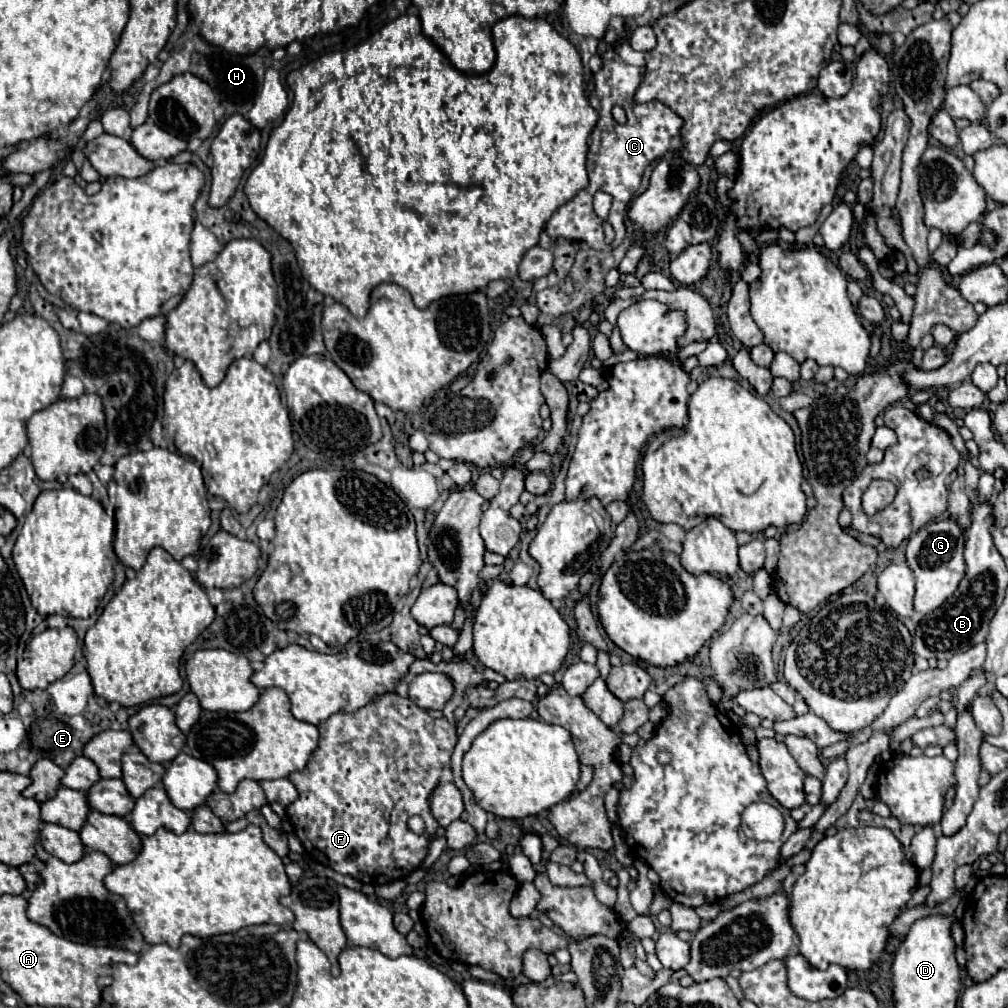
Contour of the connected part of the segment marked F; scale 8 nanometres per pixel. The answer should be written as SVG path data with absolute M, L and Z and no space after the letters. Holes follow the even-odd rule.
M394 692L390 694L382 694L380 698L376 698L374 702L370 702L368 706L352 712L352 714L334 714L330 716L326 722L318 724L318 730L320 730L320 744L318 744L318 750L312 754L310 762L306 764L304 770L300 772L292 772L288 778L296 784L298 792L300 792L300 798L296 802L292 802L288 808L286 808L286 814L294 826L294 832L296 836L300 838L302 846L306 848L306 852L322 866L330 866L334 872L340 872L340 874L348 874L360 882L366 882L366 884L386 884L386 882L392 882L392 880L402 880L406 878L408 874L412 874L416 868L420 868L420 864L424 862L426 854L428 854L428 848L430 848L430 840L434 836L434 830L438 828L438 822L436 818L432 816L432 810L430 810L430 796L434 792L434 788L440 784L440 776L442 776L442 770L444 768L450 768L450 756L454 752L454 746L456 746L456 728L446 720L446 718L432 718L428 716L428 712L420 706L416 706L410 698L402 698ZM418 814L422 820L424 820L424 832L422 834L416 834L408 828L408 818Z

